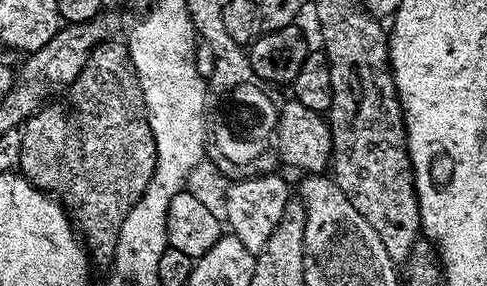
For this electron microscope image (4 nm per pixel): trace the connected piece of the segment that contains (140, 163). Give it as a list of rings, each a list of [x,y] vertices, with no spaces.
[[[107,39],[93,50],[81,73],[70,86],[72,109],[76,112],[76,129],[80,132],[80,146],[68,165],[68,125],[56,109],[41,107],[22,126],[21,157],[18,166],[20,176],[25,177],[36,189],[56,198],[64,207],[69,221],[82,238],[93,266],[111,266],[112,256],[122,223],[126,215],[142,199],[146,187],[156,170],[156,144],[150,131],[148,109],[144,105],[144,89],[136,74],[127,44]]]

